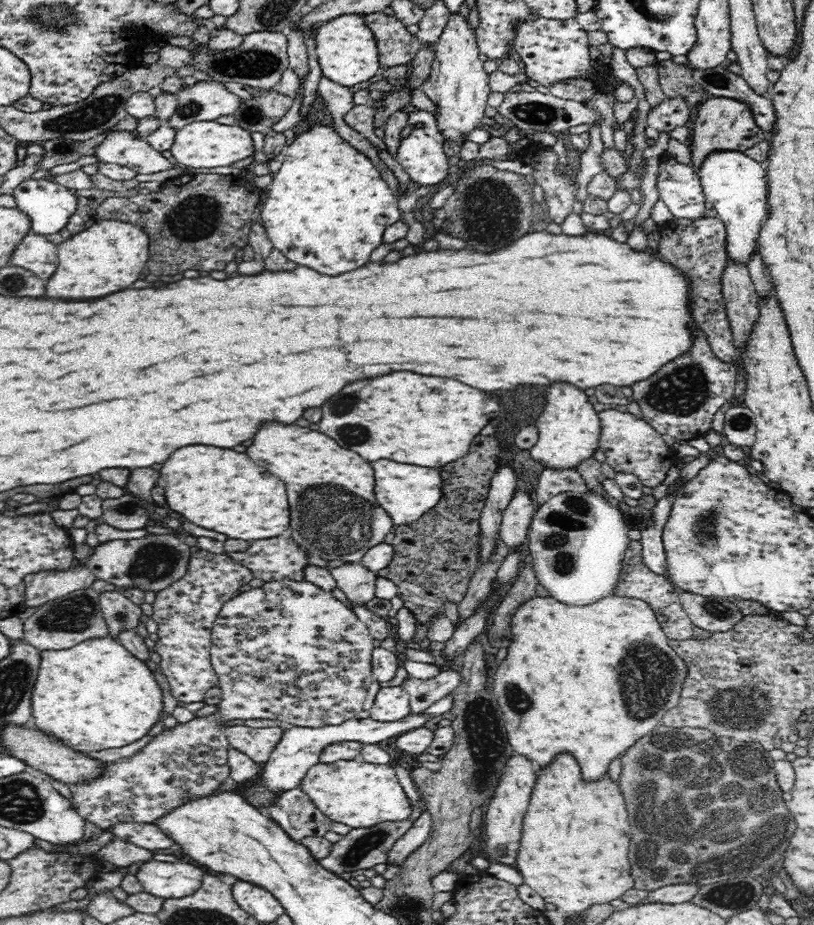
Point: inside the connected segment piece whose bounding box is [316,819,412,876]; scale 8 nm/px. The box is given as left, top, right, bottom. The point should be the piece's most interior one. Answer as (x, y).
(362, 848)

